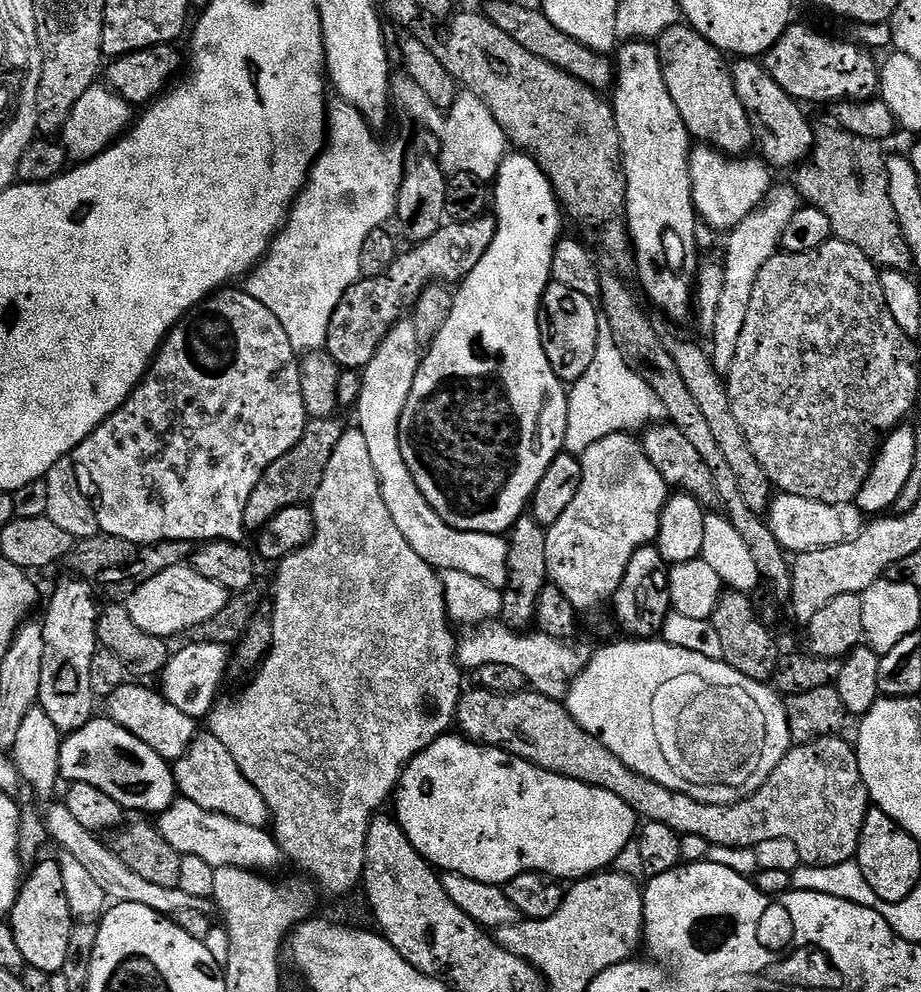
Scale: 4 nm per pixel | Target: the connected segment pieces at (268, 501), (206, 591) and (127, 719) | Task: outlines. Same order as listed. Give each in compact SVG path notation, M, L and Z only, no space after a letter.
M331 416L321 420L309 419L304 427L302 438L278 462L274 462L258 478L258 486L254 486L254 494L250 494L250 502L246 506L244 526L248 530L259 530L265 524L287 508L307 505L314 497L318 486L322 486L322 474L326 474L326 466L330 466L330 454L334 454L334 446L342 442L342 434L346 424L340 418Z
M181 566L162 570L162 574L147 580L134 595L128 597L126 606L130 610L130 618L134 618L134 622L146 630L146 634L173 638L179 632L191 633L194 626L214 618L214 614L225 608L229 599L230 594L218 586L218 582L202 578L202 574L190 566Z
M129 682L118 686L114 694L107 696L107 719L130 730L134 738L142 738L142 742L146 742L146 746L150 746L150 750L154 750L154 754L158 754L162 759L169 762L178 761L188 752L188 747L196 741L198 721L190 718L190 714L182 714L178 706L170 706L163 692L155 687L147 688L144 684L147 683Z

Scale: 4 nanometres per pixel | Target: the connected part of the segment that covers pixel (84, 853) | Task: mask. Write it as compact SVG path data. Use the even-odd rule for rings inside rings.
M60 802L60 804L50 805L46 823L49 837L53 841L57 840L64 847L63 851L67 855L78 858L78 862L82 862L82 866L97 880L98 886L102 886L102 890L106 890L109 901L118 904L138 902L138 906L150 906L150 910L160 912L169 918L179 917L179 912L192 911L188 913L208 914L211 913L211 909L213 910L212 900L191 896L181 888L158 886L155 882L149 882L147 878L134 874L134 870L130 870L130 866L126 866L126 862L122 862L122 858L118 858L118 854L112 851L107 843L103 844L100 841L103 839L97 833L86 830L86 826L82 826L82 822L78 822L78 818L74 818L74 814L70 814L67 803Z

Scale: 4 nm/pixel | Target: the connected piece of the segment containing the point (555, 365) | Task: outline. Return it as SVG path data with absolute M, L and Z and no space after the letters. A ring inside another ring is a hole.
M549 283L540 313L540 333L546 358L550 358L550 366L558 379L574 382L590 370L590 362L594 362L594 350L598 346L598 322L601 319L593 297L578 294L578 290L570 290L570 286Z

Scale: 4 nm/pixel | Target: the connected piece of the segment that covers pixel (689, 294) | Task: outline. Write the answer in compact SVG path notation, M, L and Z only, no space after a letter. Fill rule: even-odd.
M634 39L623 45L624 49L620 53L617 51L614 56L614 91L610 96L610 103L614 110L614 118L618 126L620 135L620 145L622 146L622 158L624 159L624 173L626 174L626 214L628 215L628 232L632 235L632 249L636 252L636 276L640 284L644 287L646 295L652 299L652 304L656 308L661 308L672 320L684 320L694 312L694 285L698 280L698 273L702 263L701 257L696 257L696 224L698 217L696 207L692 201L692 179L690 178L689 155L694 147L693 137L688 134L686 122L682 122L682 114L678 114L678 106L674 106L674 98L670 98L670 90L666 86L666 78L662 72L662 62L655 43L647 39Z

